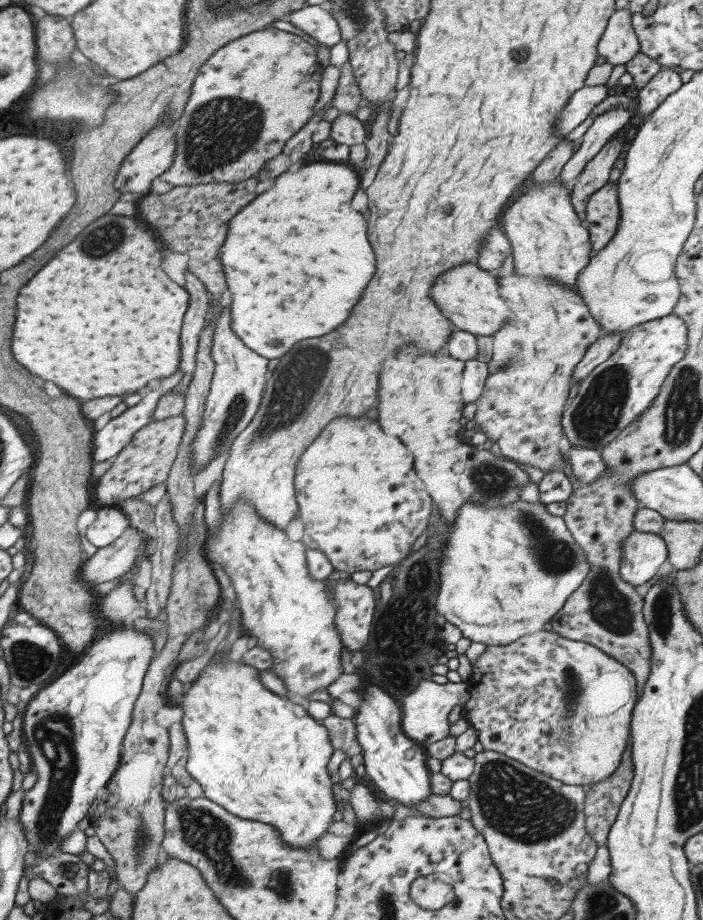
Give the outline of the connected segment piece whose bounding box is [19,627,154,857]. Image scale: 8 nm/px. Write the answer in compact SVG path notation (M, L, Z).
M120 627L108 631L98 642L84 650L82 659L50 685L34 694L24 710L23 741L31 759L31 771L36 773L34 786L24 792L19 821L24 826L26 841L34 847L31 856L56 857L66 835L77 829L78 822L88 816L88 809L101 796L119 765L123 738L132 722L132 711L142 690L154 644L152 637L136 629Z

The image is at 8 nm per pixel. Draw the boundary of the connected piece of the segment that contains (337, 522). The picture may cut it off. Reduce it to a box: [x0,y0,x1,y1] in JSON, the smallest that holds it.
[294,418,432,574]

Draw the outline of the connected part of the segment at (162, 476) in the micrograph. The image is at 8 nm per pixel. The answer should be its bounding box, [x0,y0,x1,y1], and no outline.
[94,415,186,506]

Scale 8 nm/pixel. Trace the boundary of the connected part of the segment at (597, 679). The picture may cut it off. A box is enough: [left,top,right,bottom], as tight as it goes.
[463,630,637,785]

